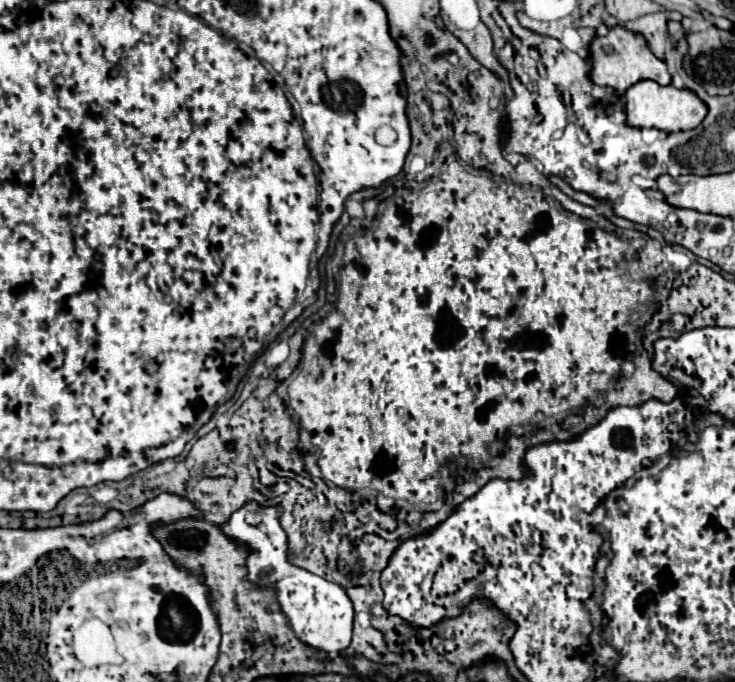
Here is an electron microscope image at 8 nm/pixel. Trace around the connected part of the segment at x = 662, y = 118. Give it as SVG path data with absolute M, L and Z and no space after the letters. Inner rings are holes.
M641 80L635 86L631 86L625 92L627 98L627 122L631 126L639 128L659 128L667 132L677 132L677 130L691 130L703 122L707 116L709 108L707 104L691 90L687 88L675 88L675 86L661 86L653 80Z

